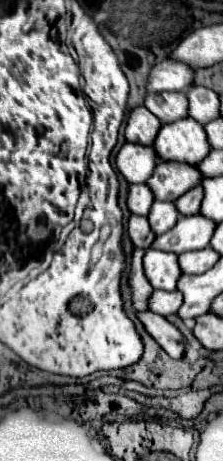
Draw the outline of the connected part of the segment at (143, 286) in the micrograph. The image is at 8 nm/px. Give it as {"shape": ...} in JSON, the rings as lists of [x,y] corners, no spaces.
{"shape":[[[136,249],[134,255],[132,255],[132,271],[130,271],[130,287],[132,287],[132,301],[134,301],[134,307],[138,313],[144,313],[144,311],[150,311],[148,307],[148,301],[150,301],[150,295],[152,295],[152,285],[150,281],[146,279],[144,275],[144,267],[142,267],[142,255],[144,255],[144,249]]]}

